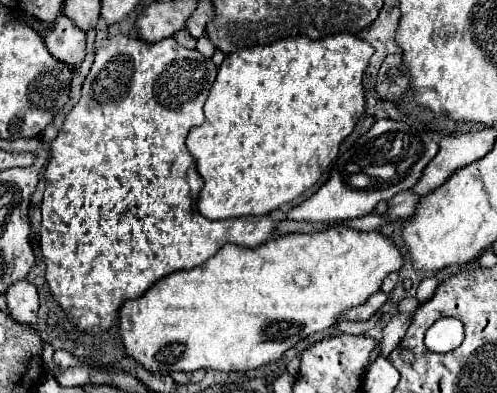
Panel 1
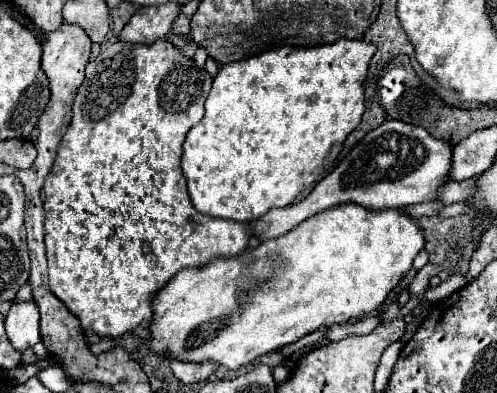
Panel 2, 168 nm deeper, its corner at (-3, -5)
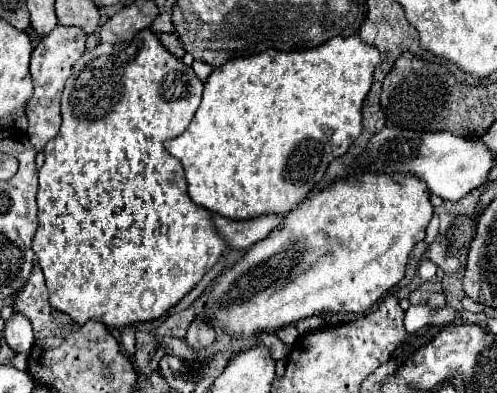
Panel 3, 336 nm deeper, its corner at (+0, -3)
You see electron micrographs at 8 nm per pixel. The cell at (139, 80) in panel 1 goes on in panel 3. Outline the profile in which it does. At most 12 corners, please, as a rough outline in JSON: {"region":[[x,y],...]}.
{"region":[[151,30],[75,64],[43,150],[51,306],[161,318],[227,248],[165,142],[203,82]]}

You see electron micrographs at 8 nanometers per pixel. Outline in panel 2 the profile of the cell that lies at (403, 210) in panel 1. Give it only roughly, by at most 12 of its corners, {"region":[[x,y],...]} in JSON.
{"region":[[476,178],[450,182],[442,188],[440,200],[462,202],[472,196]]}

